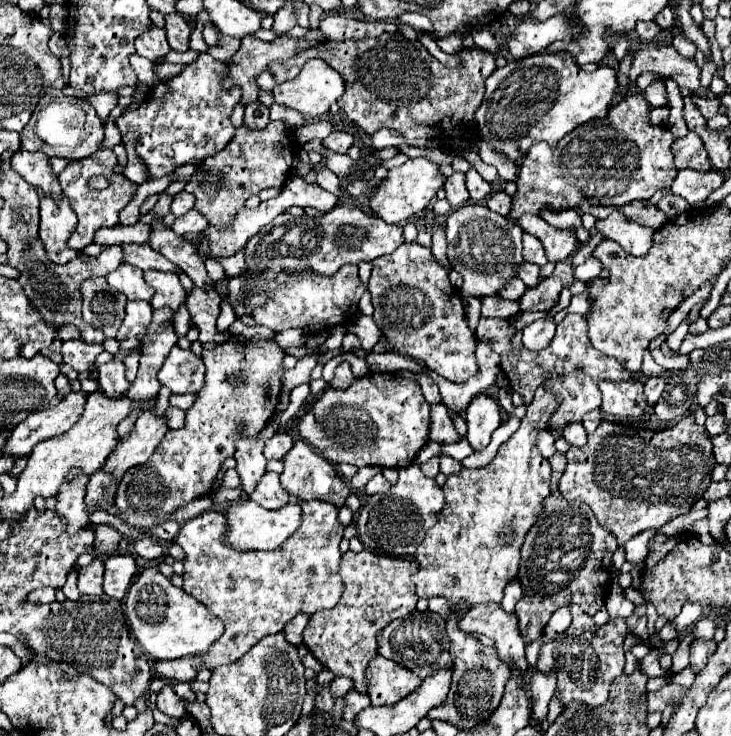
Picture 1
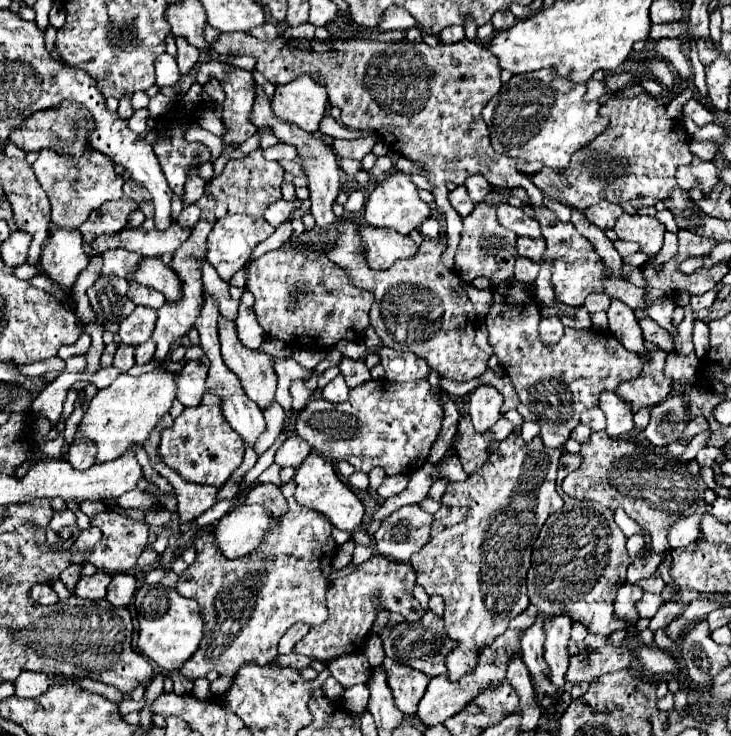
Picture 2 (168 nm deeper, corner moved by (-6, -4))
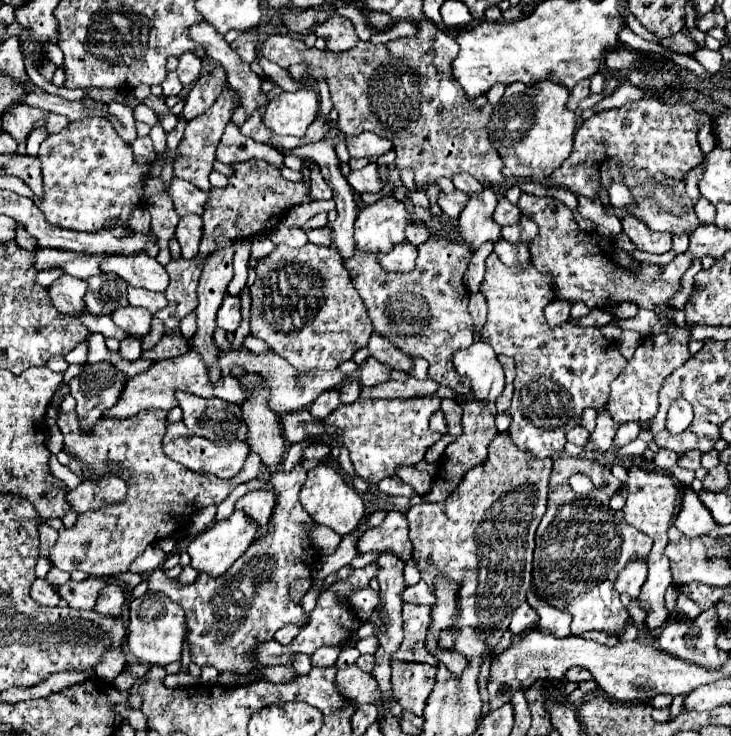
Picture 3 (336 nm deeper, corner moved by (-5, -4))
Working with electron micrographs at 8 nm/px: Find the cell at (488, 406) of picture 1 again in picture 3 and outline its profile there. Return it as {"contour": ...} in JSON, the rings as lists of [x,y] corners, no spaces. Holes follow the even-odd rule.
{"contour":[[[478,340],[470,348],[456,352],[454,364],[462,364],[462,374],[470,378],[476,400],[494,402],[502,394],[504,372],[496,352],[488,344]]]}

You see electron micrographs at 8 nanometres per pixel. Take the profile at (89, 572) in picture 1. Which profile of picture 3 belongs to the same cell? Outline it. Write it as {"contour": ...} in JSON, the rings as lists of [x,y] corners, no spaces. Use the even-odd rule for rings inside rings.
{"contour":[[[86,578],[82,582],[66,582],[64,586],[60,586],[60,596],[72,606],[72,608],[82,608],[82,610],[90,610],[96,604],[98,592],[100,588],[104,588],[106,580],[104,578]]]}

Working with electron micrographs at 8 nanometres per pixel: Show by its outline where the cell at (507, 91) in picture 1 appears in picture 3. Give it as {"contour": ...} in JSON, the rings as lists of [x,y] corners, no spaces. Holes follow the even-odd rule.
{"contour":[[[514,82],[506,88],[488,122],[488,136],[504,160],[506,178],[528,178],[534,182],[544,180],[570,156],[578,116],[566,108],[568,98],[570,90],[552,82],[534,86]]]}

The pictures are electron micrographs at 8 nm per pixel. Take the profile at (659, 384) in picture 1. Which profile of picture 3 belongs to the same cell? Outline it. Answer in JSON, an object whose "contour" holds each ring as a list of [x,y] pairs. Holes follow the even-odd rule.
{"contour":[[[626,422],[626,424],[622,424],[620,430],[618,430],[618,434],[616,434],[614,446],[616,448],[626,446],[628,442],[632,442],[640,434],[640,430],[642,430],[642,424],[638,424],[638,422]]]}

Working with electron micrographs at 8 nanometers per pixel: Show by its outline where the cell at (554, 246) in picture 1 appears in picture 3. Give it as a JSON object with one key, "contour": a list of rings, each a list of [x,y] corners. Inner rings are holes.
{"contour":[[[506,198],[498,200],[496,212],[494,212],[496,224],[500,224],[500,226],[516,226],[516,224],[520,224],[520,218],[522,218],[522,212],[518,210],[518,206],[510,204]]]}

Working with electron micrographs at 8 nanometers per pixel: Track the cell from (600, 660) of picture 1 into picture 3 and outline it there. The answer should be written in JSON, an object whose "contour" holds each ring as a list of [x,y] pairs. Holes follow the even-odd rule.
{"contour":[[[574,666],[574,668],[570,668],[566,672],[566,680],[568,682],[582,682],[582,680],[590,680],[590,678],[592,678],[592,674],[582,666]]]}

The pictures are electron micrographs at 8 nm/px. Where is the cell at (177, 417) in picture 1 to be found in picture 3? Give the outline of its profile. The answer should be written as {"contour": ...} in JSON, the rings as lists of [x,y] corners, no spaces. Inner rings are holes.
{"contour":[[[156,410],[142,412],[132,420],[102,418],[90,436],[84,436],[84,432],[80,430],[76,412],[72,414],[60,412],[58,428],[64,434],[64,450],[88,462],[92,466],[92,478],[98,478],[108,472],[118,474],[116,468],[112,470],[106,468],[106,460],[110,460],[114,466],[122,464],[128,470],[132,470],[120,474],[128,482],[128,496],[122,504],[82,512],[72,528],[60,532],[56,544],[50,550],[50,560],[56,568],[66,572],[82,570],[98,578],[128,572],[130,564],[150,544],[158,542],[164,536],[174,534],[174,530],[180,528],[184,520],[188,520],[188,516],[194,514],[196,510],[206,508],[210,504],[220,504],[238,484],[256,478],[262,468],[262,458],[256,456],[256,452],[250,452],[244,468],[234,478],[228,480],[188,470],[164,454],[163,437],[166,433],[166,420],[162,412]]]}

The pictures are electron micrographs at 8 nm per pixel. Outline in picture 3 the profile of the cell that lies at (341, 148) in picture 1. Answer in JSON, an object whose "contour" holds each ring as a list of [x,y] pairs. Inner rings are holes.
{"contour":[[[364,132],[358,136],[346,138],[346,146],[350,152],[350,158],[376,158],[388,150],[392,150],[392,142],[388,138],[382,138],[374,132]]]}

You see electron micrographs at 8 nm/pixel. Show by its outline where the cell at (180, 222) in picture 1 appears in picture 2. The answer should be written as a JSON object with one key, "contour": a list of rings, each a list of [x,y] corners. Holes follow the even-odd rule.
{"contour":[[[173,222],[165,232],[157,228],[149,232],[143,228],[123,228],[115,236],[99,236],[93,244],[85,244],[85,254],[91,258],[113,248],[125,248],[141,256],[163,256],[165,252],[173,254],[189,238],[189,234],[191,232],[183,230],[177,222]]]}

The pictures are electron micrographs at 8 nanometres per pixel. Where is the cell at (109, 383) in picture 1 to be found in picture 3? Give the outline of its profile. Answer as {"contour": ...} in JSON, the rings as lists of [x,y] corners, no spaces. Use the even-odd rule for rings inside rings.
{"contour":[[[126,336],[126,338],[120,340],[120,350],[118,350],[118,354],[120,354],[124,360],[138,360],[138,358],[140,358],[140,352],[142,352],[142,348],[140,348],[140,342],[138,342],[136,338]]]}

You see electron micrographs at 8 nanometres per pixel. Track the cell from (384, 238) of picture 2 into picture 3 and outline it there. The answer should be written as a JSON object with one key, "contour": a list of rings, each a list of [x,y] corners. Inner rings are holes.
{"contour":[[[410,242],[396,244],[392,252],[388,254],[378,254],[378,262],[386,272],[410,272],[414,270],[418,250]]]}

